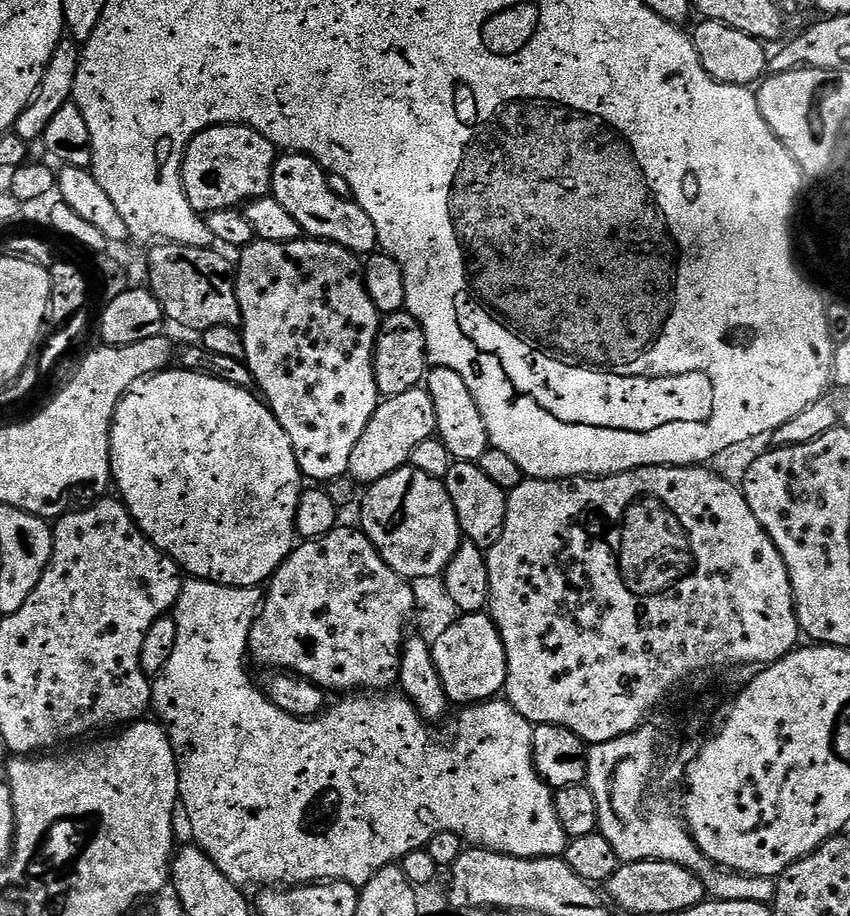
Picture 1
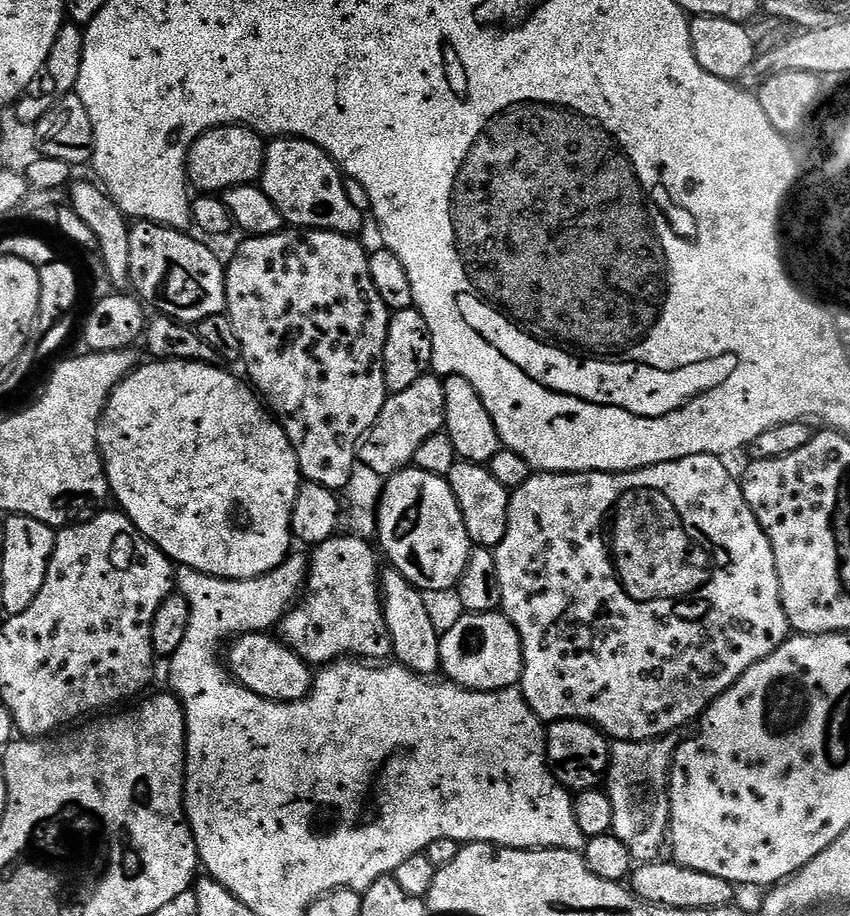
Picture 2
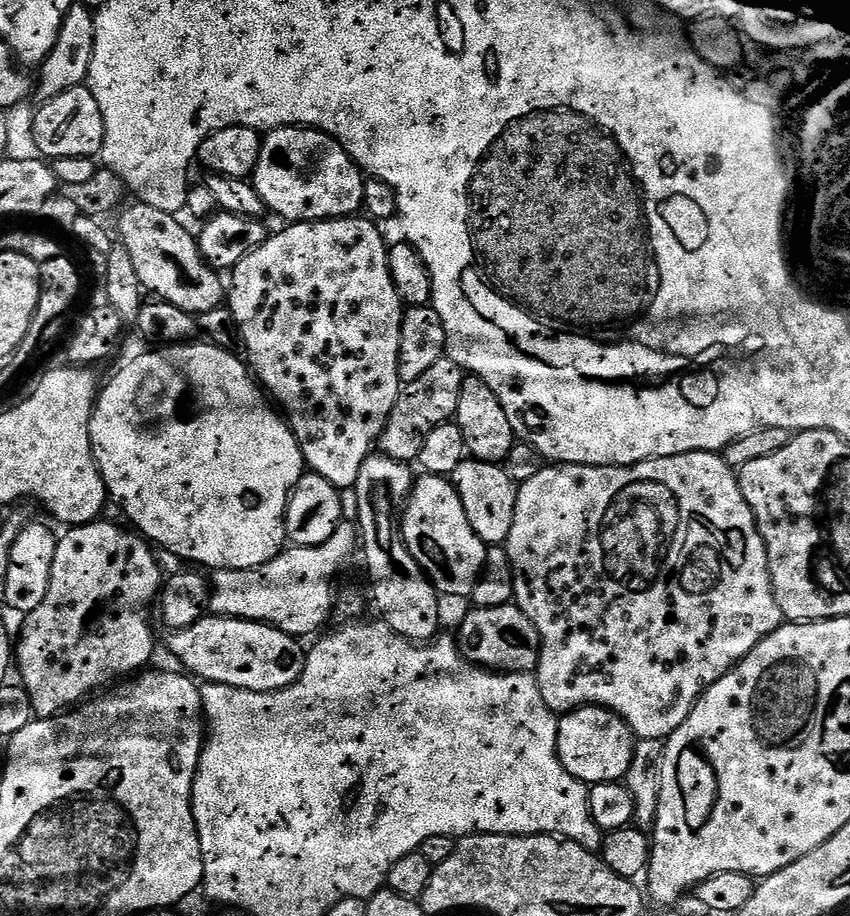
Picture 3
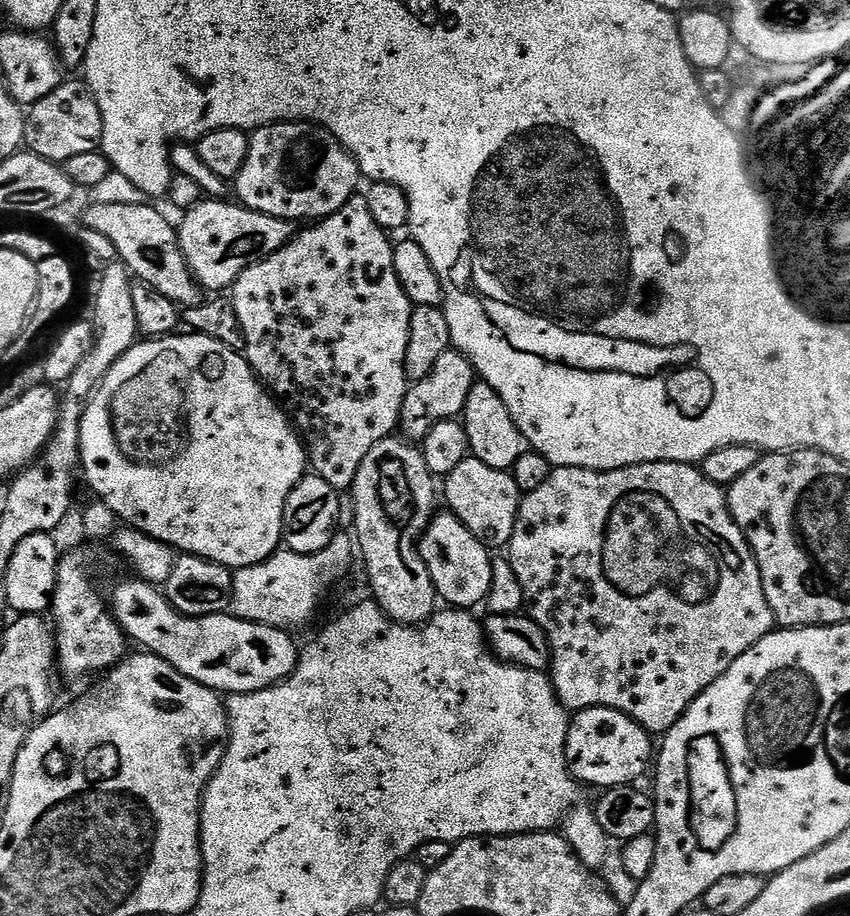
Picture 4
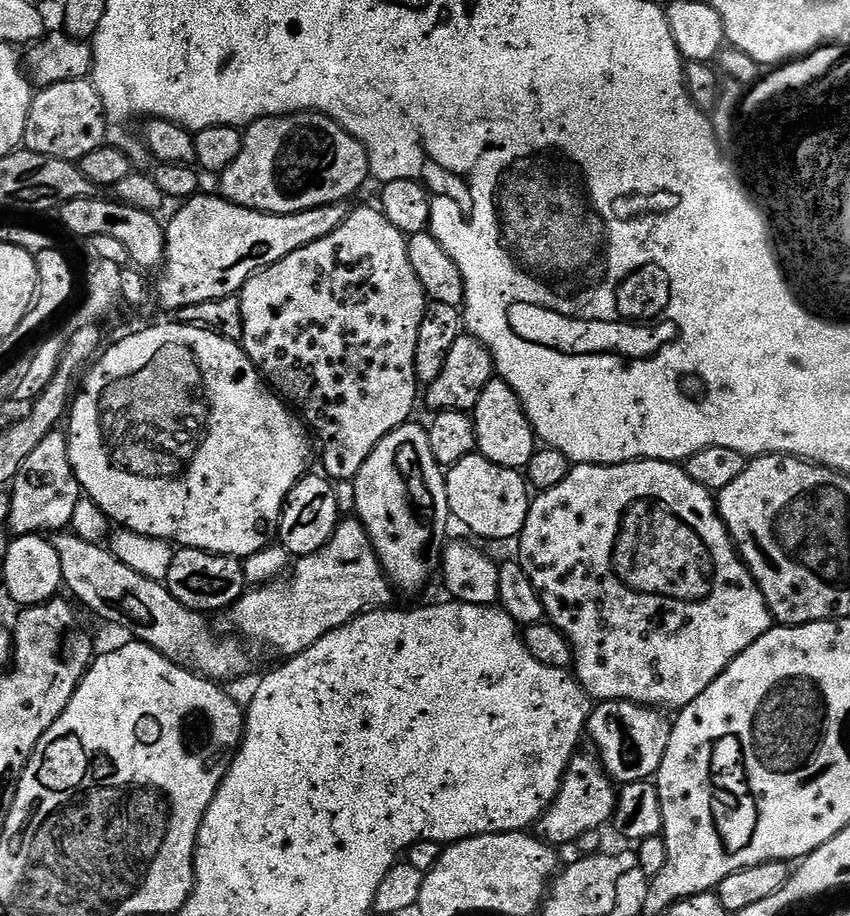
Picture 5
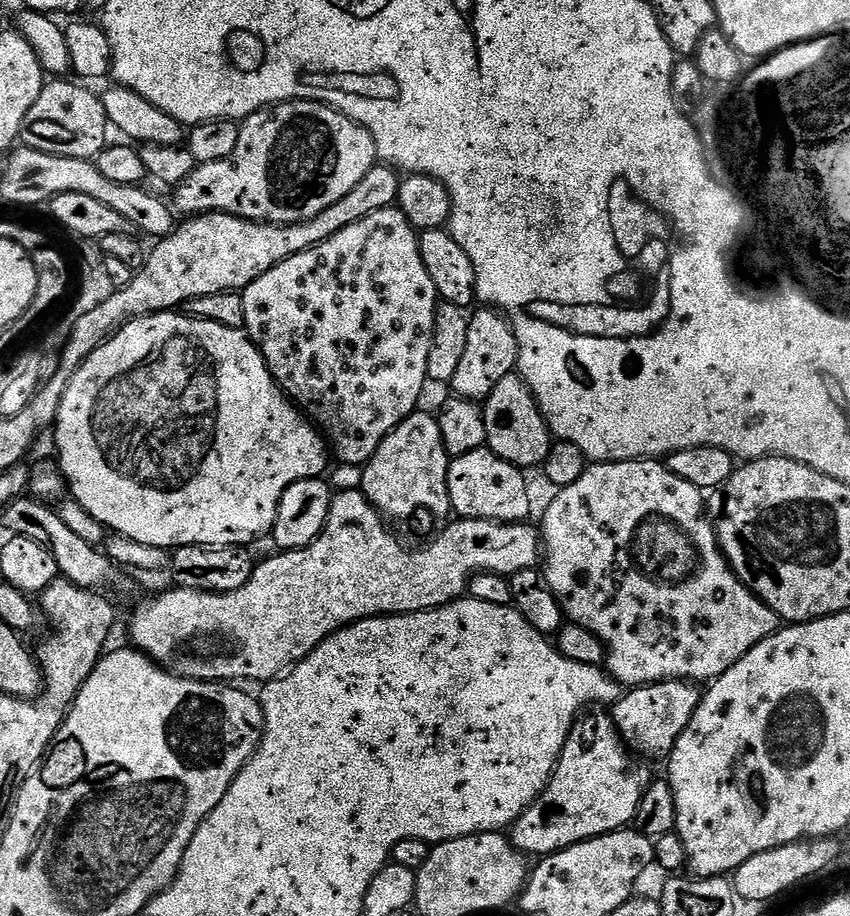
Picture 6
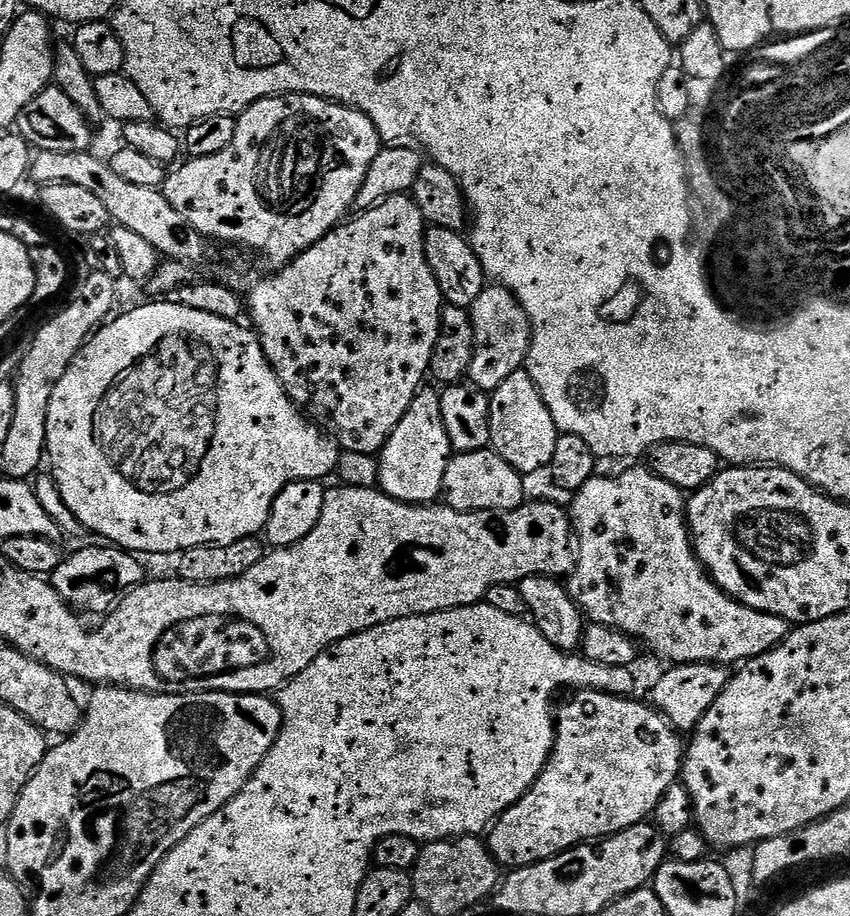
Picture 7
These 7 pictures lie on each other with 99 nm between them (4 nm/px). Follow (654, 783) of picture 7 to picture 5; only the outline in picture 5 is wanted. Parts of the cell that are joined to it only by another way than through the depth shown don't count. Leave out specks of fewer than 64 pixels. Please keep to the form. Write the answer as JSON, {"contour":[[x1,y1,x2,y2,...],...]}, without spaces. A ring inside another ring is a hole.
{"contour":[[595,755,573,756,564,772,564,781,554,802,538,821,539,835,553,846,572,843,575,845,584,839,587,832,596,832,597,828,611,821,612,811,616,808,617,791,617,785]]}

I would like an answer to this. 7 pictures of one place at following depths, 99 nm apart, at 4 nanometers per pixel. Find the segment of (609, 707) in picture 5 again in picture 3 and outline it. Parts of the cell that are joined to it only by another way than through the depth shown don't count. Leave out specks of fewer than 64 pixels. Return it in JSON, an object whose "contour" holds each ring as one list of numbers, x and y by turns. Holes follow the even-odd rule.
{"contour":[[576,708,558,720,558,758,581,784,614,784,625,779,631,768,634,737,628,725,608,708]]}

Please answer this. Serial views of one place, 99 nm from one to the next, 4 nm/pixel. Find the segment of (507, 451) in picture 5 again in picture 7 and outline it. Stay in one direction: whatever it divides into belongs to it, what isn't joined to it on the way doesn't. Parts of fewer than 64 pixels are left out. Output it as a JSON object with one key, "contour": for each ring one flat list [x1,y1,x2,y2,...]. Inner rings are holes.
{"contour":[[527,370,510,374,502,386,490,393,490,445,514,470,522,474,540,472,551,465,554,458,554,446,558,446,558,438,562,435,556,427,554,418]]}

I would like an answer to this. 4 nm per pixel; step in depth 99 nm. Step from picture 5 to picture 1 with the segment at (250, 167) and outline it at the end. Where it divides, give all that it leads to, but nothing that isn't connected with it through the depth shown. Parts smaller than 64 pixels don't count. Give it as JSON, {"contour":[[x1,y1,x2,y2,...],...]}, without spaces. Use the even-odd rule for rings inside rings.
{"contour":[[284,152,276,158,270,195,296,219,305,237,329,240,361,258,367,257,377,251,380,243,374,222,370,222,370,214,359,208,355,200,338,198,338,194,330,190,328,178,329,173,313,156,306,156,302,152]]}

